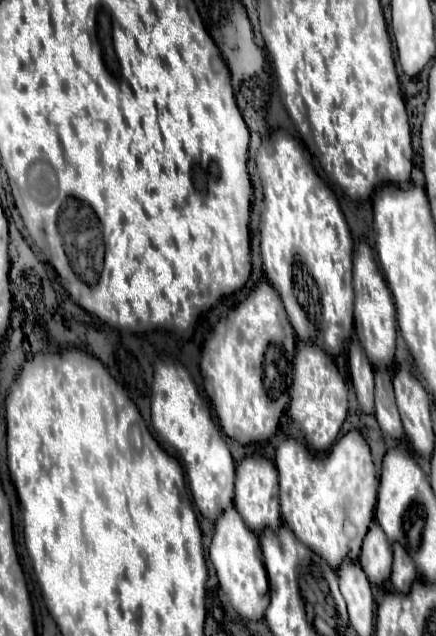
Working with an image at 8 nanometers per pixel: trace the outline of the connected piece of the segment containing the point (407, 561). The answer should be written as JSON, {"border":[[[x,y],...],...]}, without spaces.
{"border":[[[393,543],[393,571],[391,585],[395,591],[409,591],[417,579],[417,567],[401,543]]]}

